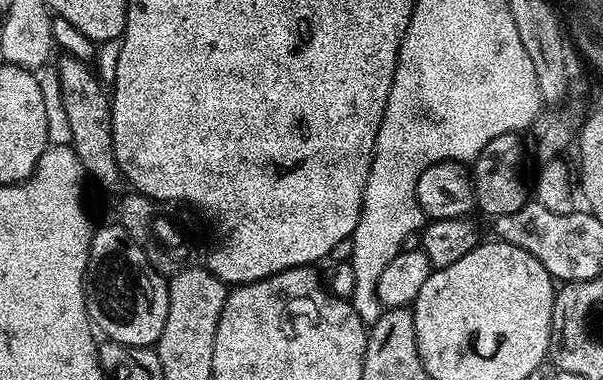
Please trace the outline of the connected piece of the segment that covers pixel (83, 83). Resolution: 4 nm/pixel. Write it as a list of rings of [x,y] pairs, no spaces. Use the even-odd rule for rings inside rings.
[[[64,58],[58,64],[61,106],[70,124],[71,148],[85,175],[92,178],[108,194],[116,194],[126,186],[118,168],[112,147],[112,99],[105,83],[94,73],[93,67],[76,58]]]

